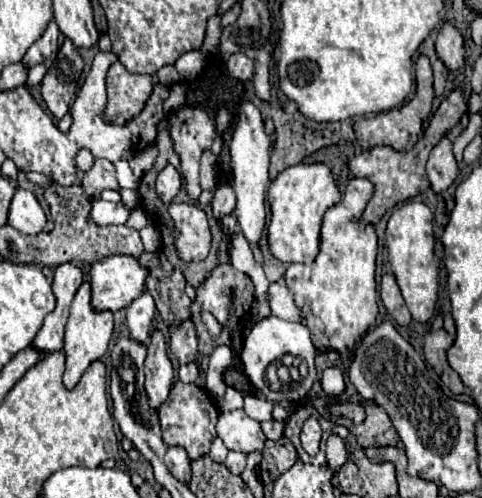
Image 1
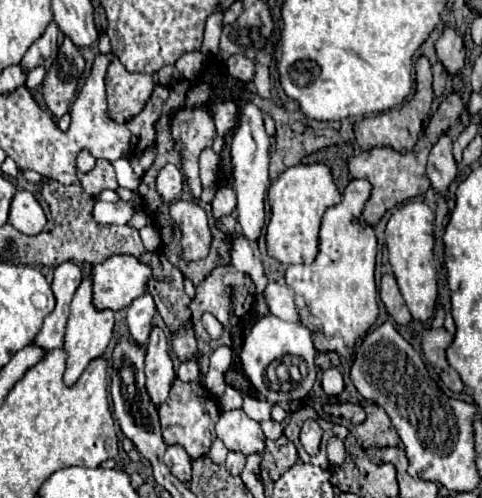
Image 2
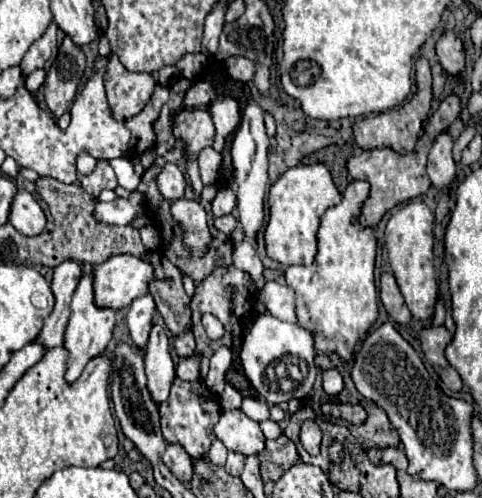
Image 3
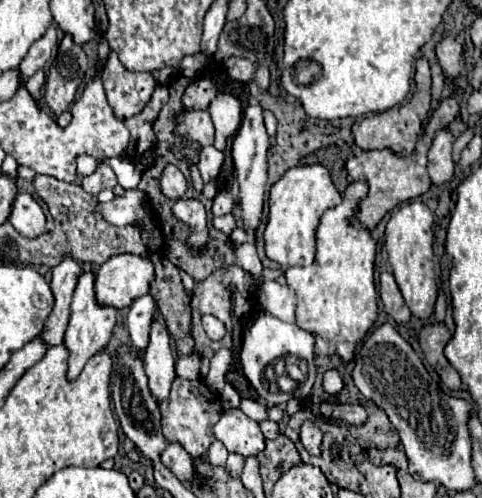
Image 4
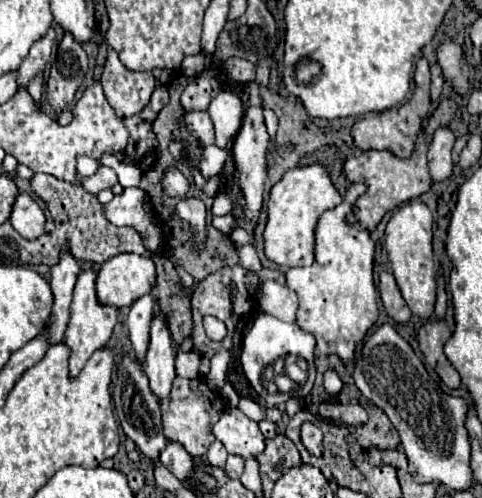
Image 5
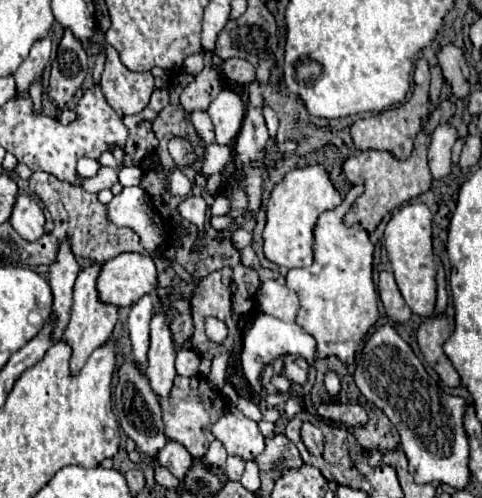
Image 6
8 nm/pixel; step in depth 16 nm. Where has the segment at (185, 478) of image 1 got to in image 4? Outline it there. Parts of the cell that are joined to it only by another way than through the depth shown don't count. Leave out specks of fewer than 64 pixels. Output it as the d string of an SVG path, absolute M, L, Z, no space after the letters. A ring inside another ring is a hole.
M168 444L162 454L162 462L180 482L188 482L194 474L194 460L180 444Z

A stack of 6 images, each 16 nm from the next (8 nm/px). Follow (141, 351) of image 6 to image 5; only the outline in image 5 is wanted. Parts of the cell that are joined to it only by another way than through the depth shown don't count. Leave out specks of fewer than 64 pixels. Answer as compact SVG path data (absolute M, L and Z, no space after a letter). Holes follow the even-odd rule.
M150 294L138 298L130 306L128 314L128 330L130 330L130 340L132 348L136 352L136 358L144 362L144 354L148 348L148 334L150 334L150 322L154 318L154 298Z

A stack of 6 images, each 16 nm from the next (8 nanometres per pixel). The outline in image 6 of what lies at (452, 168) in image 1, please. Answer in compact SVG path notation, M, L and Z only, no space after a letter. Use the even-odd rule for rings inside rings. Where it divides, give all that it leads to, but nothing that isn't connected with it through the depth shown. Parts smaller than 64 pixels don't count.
M444 124L434 130L432 144L428 150L428 166L434 180L444 180L452 172L450 152L456 142L456 130L450 124Z

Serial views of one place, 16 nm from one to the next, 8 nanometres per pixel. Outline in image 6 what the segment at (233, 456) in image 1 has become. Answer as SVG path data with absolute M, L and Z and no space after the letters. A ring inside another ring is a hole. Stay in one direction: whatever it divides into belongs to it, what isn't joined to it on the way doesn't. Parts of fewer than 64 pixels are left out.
M228 456L226 464L222 466L224 474L230 478L230 480L240 480L242 472L244 472L244 460L238 458L238 456Z

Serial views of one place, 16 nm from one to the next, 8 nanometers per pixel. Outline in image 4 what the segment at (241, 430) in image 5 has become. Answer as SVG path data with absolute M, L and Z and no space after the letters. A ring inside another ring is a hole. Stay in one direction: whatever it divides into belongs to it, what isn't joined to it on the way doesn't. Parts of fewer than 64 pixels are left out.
M242 410L222 412L218 424L214 426L214 436L228 448L242 456L260 454L264 450L264 434L258 422L250 420Z

